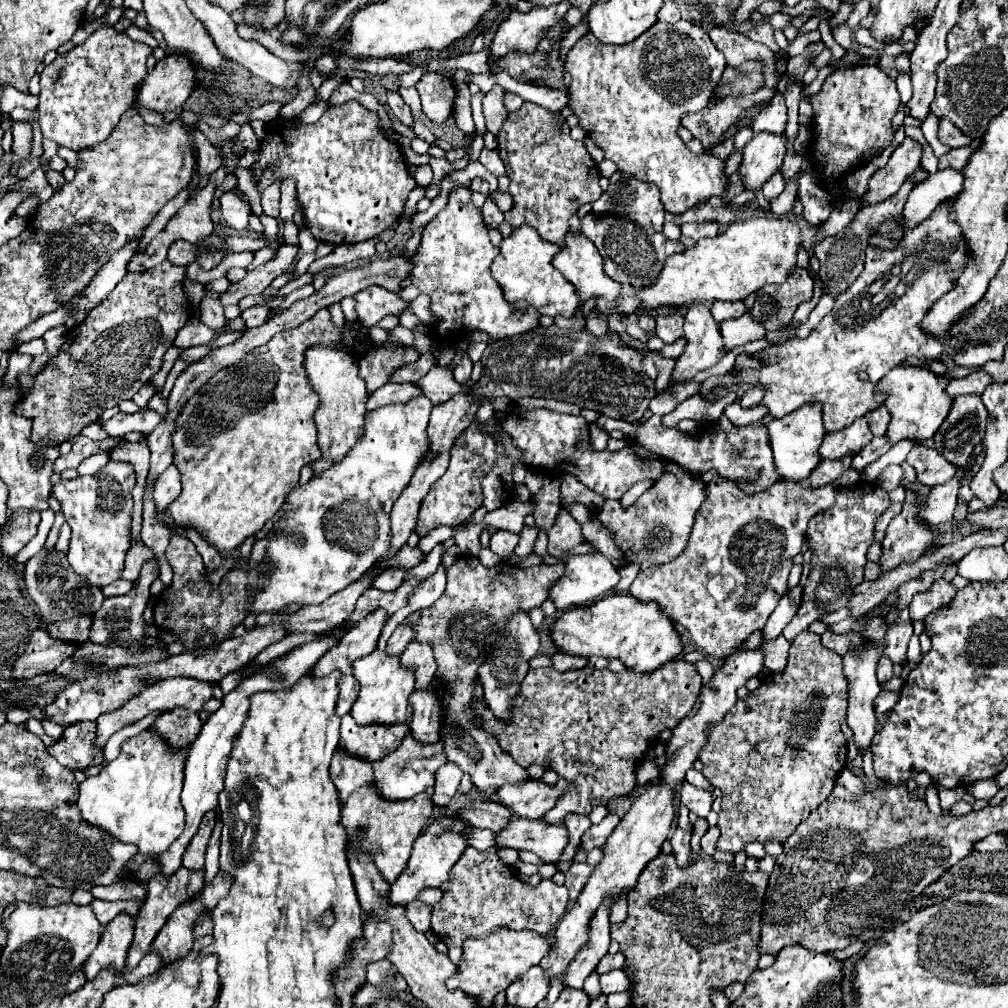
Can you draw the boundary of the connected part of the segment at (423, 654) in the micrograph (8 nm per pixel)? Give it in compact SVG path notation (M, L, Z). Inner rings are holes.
M410 641L406 651L402 653L402 665L416 669L416 689L424 689L436 673L432 645L420 645L418 641Z

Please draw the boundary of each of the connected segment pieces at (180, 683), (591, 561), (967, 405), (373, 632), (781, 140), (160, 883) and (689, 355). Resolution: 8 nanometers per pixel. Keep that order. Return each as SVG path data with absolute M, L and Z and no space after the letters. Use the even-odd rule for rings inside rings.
M174 677L174 679L166 679L166 681L160 681L158 685L152 685L152 687L146 687L138 697L130 699L128 703L124 703L120 709L112 711L112 713L106 713L106 715L100 715L96 725L98 725L98 741L96 745L98 747L104 747L108 737L116 731L120 731L122 727L146 717L148 713L152 711L164 711L164 709L176 709L176 707L184 707L184 709L192 709L192 711L200 711L202 705L212 697L212 683L204 683L204 681L196 681L196 679L188 679L188 677Z
M588 553L588 555L574 555L566 561L566 571L560 577L560 581L554 583L554 587L550 589L550 599L554 601L556 609L566 611L570 607L576 605L584 605L584 603L592 603L598 597L602 597L606 591L610 591L612 587L616 587L620 575L618 569L610 563L610 559L602 553Z
M958 395L954 399L954 405L950 409L950 415L946 417L946 421L940 425L940 429L936 431L936 435L932 439L920 441L924 447L936 449L940 455L944 455L952 465L956 467L964 467L968 455L972 453L974 445L978 445L984 439L984 427L986 427L986 409L984 403L980 401L980 395Z
M376 609L376 613L370 613L368 617L364 617L364 621L358 621L356 627L340 639L340 645L336 645L336 649L324 653L324 657L314 665L312 673L318 677L328 675L334 669L340 669L344 675L352 673L352 661L370 655L376 649L384 621L388 621L388 613L384 613L382 609Z
M756 133L744 147L744 159L740 165L740 175L746 183L746 189L756 189L776 173L786 155L786 135L774 133Z
M180 867L176 873L172 873L170 877L164 877L164 875L154 875L150 881L148 881L148 895L146 895L146 901L144 901L144 907L140 911L140 915L136 917L136 931L134 931L134 941L130 945L130 951L128 951L128 959L126 959L126 965L128 969L134 969L138 965L138 961L148 953L154 937L158 935L158 931L162 929L162 925L166 923L166 919L172 915L172 911L182 905L184 901L188 901L190 897L194 897L200 889L204 887L204 869L200 869L200 873L192 873L190 869L184 869Z
M702 303L690 305L684 318L684 336L688 339L686 351L680 359L676 359L676 367L672 371L672 377L680 377L680 381L670 381L664 391L690 381L698 371L708 369L726 355L718 323L714 321L710 309Z

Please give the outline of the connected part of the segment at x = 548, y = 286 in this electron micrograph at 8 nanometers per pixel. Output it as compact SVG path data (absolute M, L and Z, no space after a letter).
M522 225L520 229L514 229L510 237L502 239L500 243L500 255L492 263L492 277L502 287L504 299L508 303L514 301L526 301L528 305L536 307L540 315L562 315L572 317L580 305L580 299L576 297L576 289L572 289L572 283L552 267L552 257L560 251L558 245L552 245L536 233L530 225Z

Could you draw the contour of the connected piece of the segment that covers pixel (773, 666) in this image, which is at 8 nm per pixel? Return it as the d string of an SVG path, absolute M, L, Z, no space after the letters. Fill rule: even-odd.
M782 635L772 643L764 643L760 649L764 653L764 667L768 671L782 671L784 669L786 659L788 659L790 643Z

